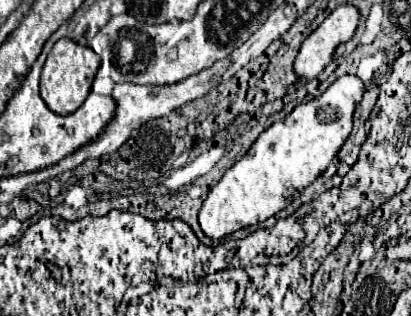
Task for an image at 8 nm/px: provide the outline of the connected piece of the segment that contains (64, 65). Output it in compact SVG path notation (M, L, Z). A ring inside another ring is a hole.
M58 39L42 67L40 97L44 99L48 109L58 115L74 113L86 101L98 67L100 67L100 57L90 47L82 47L70 39Z

